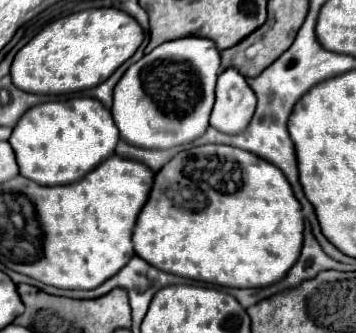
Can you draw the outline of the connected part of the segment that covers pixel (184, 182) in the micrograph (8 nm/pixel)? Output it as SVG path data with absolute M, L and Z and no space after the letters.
M221 144L193 146L193 148L179 152L155 174L153 188L149 192L145 206L139 212L131 240L133 240L135 254L139 258L143 258L151 266L157 266L159 270L165 270L169 274L177 274L183 278L209 282L209 284L217 284L217 286L229 286L229 288L261 288L261 286L269 286L269 284L281 280L281 276L287 274L287 270L293 266L293 262L297 262L301 244L303 244L303 214L301 214L301 204L293 196L293 190L291 190L289 182L285 180L283 172L277 166L273 166L271 162L265 162L263 158L259 158L247 150L235 148L235 146L221 146Z

